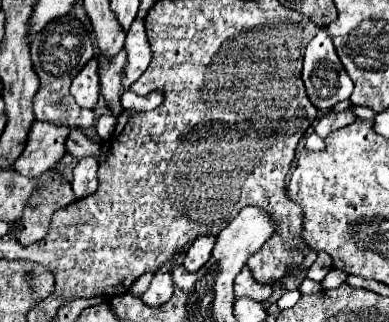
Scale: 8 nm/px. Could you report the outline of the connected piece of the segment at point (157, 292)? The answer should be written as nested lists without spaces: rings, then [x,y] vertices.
[[[156,272],[148,290],[140,296],[140,300],[146,304],[146,306],[162,306],[164,302],[170,300],[174,292],[174,282],[172,282],[172,276],[168,272]]]

